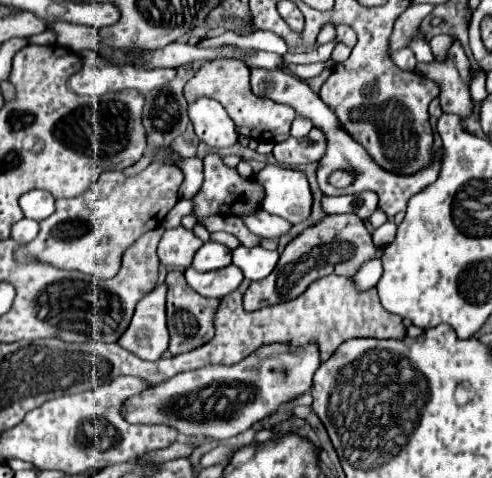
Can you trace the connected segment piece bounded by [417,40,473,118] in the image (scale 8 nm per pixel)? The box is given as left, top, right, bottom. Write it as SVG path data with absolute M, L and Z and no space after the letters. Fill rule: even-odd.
M453 40L453 46L445 62L431 62L425 66L417 66L417 72L439 84L441 88L439 100L445 114L457 114L459 118L471 116L473 100L469 94L469 84L473 68L457 40Z

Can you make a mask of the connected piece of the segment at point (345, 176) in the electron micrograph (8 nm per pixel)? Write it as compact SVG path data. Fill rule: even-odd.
M333 172L333 176L329 176L329 184L333 184L335 188L347 188L353 182L353 172Z

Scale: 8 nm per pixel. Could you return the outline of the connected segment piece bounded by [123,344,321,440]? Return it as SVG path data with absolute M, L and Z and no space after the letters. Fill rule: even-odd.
M265 344L241 360L241 364L181 372L163 384L147 388L125 402L123 416L131 424L167 424L177 428L183 436L227 440L273 414L285 402L307 392L319 364L321 358L317 356L317 348L313 348L313 344L309 344L309 348ZM283 370L287 370L287 374Z

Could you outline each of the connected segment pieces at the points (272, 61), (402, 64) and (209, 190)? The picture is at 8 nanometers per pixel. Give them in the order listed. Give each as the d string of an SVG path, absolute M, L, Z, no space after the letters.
M257 52L253 58L247 60L247 64L257 64L257 66L263 66L263 68L277 68L281 64L281 56L277 54L269 54L269 52Z
M403 48L403 50L389 50L391 54L391 60L397 64L397 68L401 70L415 70L415 54L409 50L409 48Z
M209 152L203 158L203 166L205 166L205 182L203 182L201 190L199 190L199 194L193 198L197 220L201 220L203 216L209 216L209 214L241 216L241 214L255 212L261 206L263 192L261 192L261 186L257 184L255 178L247 178L247 180L241 178L237 174L237 170L225 166L223 160L219 158L219 154L215 154L215 152Z

